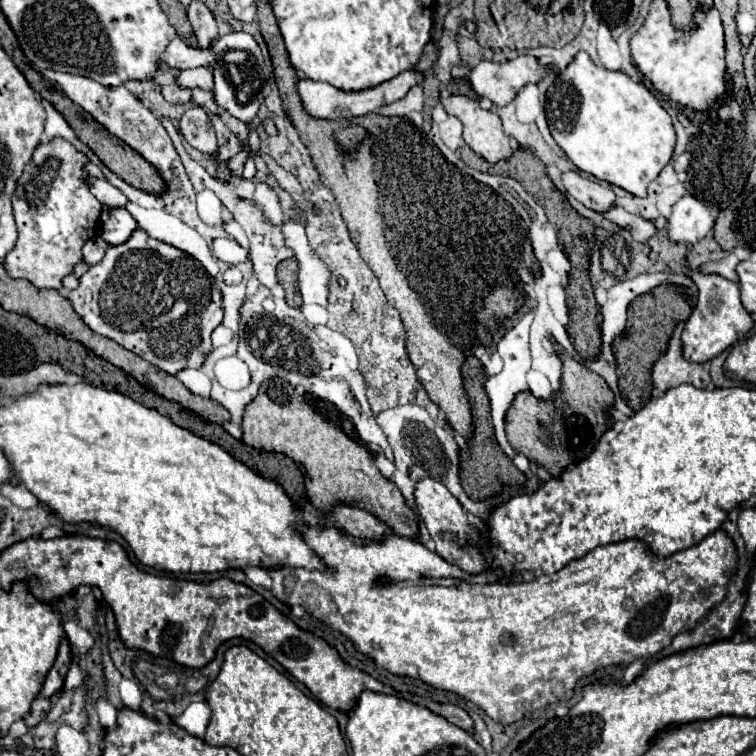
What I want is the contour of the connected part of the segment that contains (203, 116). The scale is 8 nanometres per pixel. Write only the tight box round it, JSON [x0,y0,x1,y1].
[180,108,218,162]

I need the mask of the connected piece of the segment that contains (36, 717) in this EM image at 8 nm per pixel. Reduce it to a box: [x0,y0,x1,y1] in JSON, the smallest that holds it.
[24,696,50,728]

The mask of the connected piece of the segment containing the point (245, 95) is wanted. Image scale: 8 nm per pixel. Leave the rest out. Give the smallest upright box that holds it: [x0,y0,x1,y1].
[156,32,270,126]

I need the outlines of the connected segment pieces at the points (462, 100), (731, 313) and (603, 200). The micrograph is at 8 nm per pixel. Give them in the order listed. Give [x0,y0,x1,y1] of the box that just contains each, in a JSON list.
[[444,96,512,164],[682,272,754,362],[562,170,614,212]]

